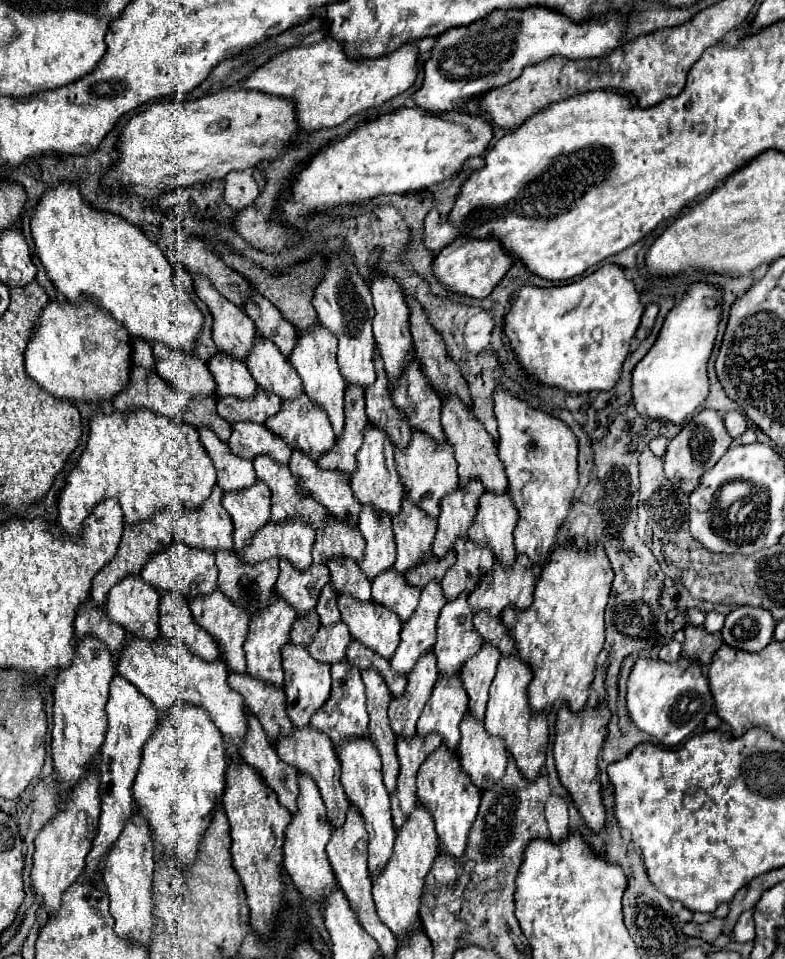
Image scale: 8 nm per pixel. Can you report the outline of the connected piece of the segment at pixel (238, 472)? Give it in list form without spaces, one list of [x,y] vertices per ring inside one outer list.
[[[197,428],[203,446],[207,448],[209,458],[215,464],[217,470],[217,484],[225,492],[231,490],[243,490],[255,482],[255,470],[251,460],[243,460],[241,456],[235,456],[229,448],[229,444],[223,444],[215,432],[209,428]]]

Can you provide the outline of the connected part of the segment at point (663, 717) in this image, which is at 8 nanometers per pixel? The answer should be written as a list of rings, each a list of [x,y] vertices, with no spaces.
[[[679,656],[677,662],[663,662],[659,658],[637,658],[627,680],[627,710],[633,724],[651,734],[665,746],[677,746],[711,714],[715,708],[707,674],[697,660]]]

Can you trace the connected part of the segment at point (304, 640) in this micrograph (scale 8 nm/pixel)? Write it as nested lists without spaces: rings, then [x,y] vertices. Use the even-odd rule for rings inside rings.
[[[315,608],[307,614],[307,616],[299,616],[291,628],[291,642],[293,644],[301,644],[301,646],[309,646],[313,640],[313,634],[319,628],[319,614],[315,612]]]

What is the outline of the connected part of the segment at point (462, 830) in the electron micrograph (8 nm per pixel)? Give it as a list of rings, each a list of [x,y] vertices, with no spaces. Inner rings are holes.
[[[441,744],[439,750],[435,750],[433,756],[423,762],[417,774],[417,798],[429,808],[435,818],[435,830],[441,850],[451,856],[463,856],[469,828],[473,826],[479,810],[481,792],[479,788],[475,788],[475,784],[471,784],[471,780],[467,780],[467,776],[463,776],[457,752],[447,752],[447,748],[443,748]]]

